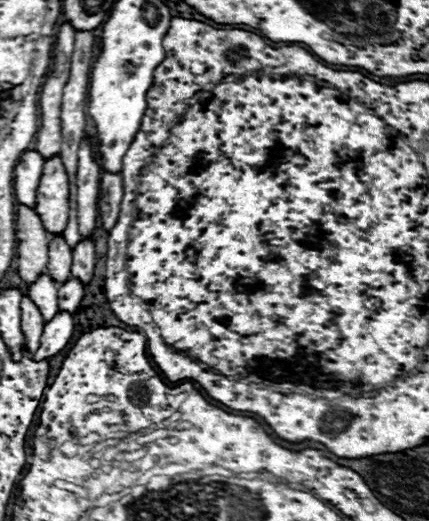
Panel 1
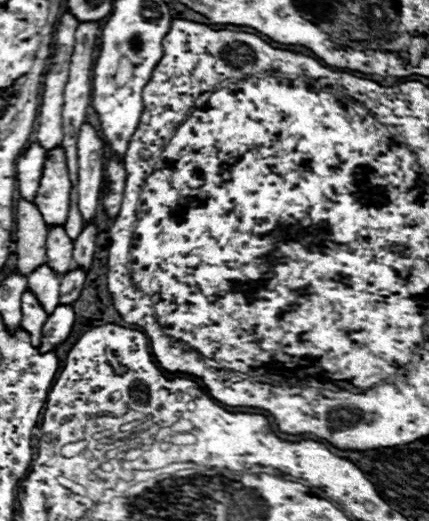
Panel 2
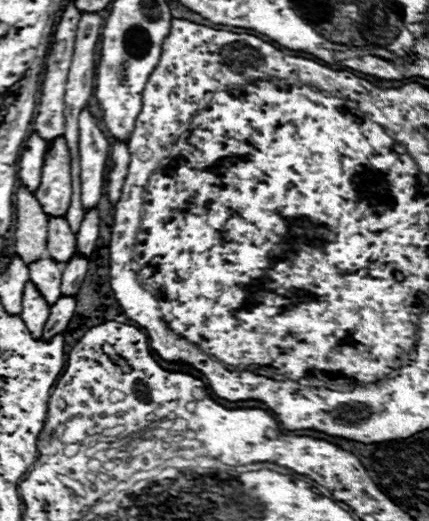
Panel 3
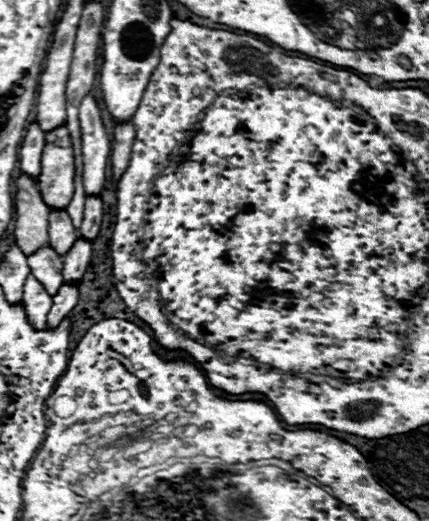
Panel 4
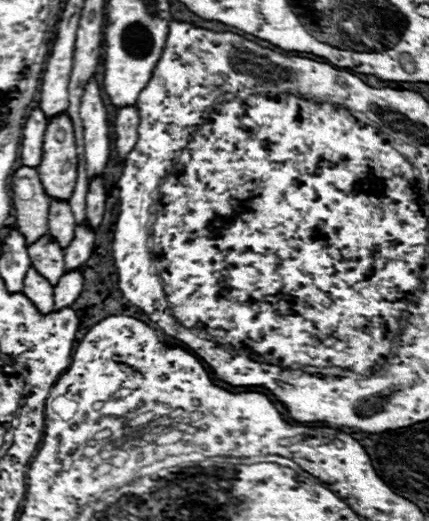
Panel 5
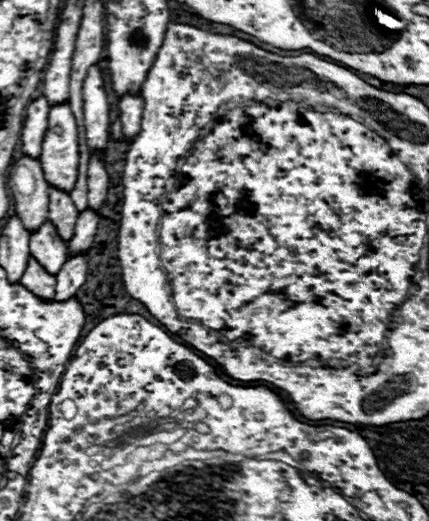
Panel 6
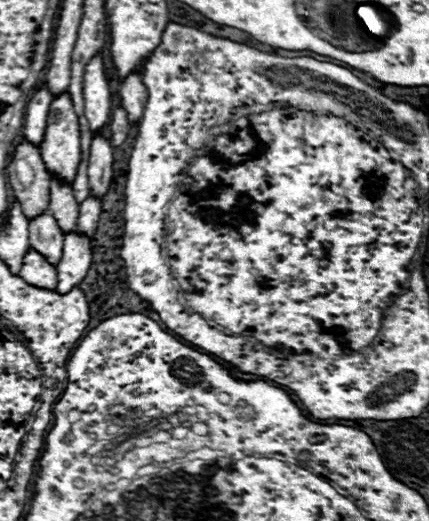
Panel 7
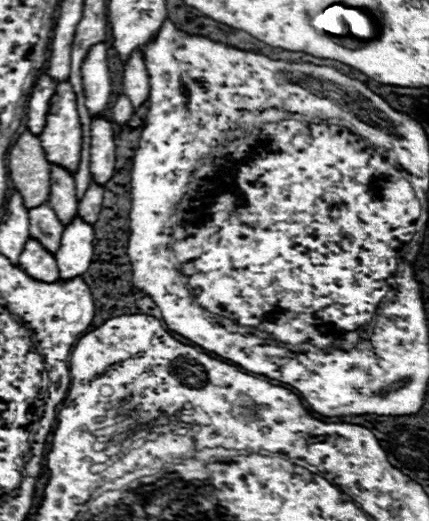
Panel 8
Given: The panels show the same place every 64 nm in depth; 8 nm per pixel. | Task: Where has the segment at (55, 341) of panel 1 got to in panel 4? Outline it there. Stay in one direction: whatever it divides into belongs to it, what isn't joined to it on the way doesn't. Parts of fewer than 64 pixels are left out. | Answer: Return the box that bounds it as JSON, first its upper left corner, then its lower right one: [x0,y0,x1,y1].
[48,284,78,328]

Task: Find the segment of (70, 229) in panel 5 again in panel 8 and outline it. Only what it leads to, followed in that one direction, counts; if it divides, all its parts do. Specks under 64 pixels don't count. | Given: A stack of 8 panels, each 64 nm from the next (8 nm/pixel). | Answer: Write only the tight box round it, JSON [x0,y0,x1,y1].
[50,166,78,226]

